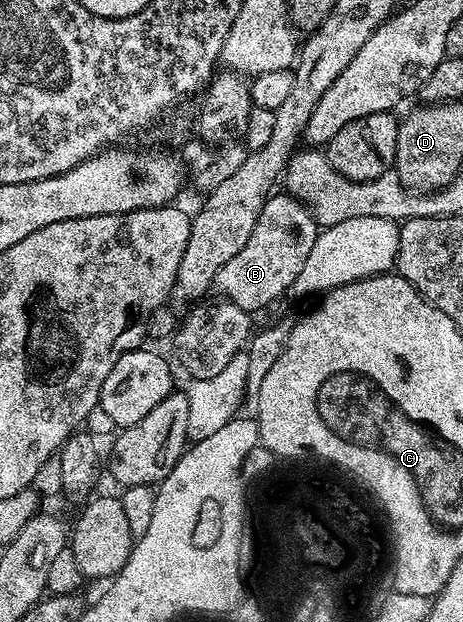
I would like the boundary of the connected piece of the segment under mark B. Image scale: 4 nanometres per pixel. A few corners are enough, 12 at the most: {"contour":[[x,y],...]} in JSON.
{"contour":[[271,194],[244,249],[214,278],[257,313],[289,292],[320,232]]}

